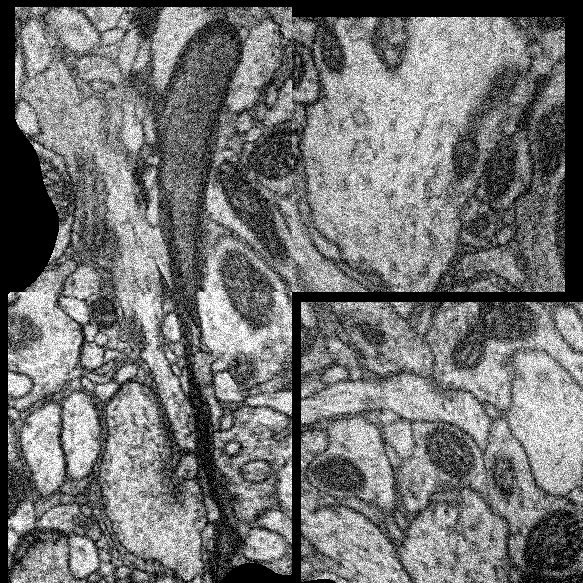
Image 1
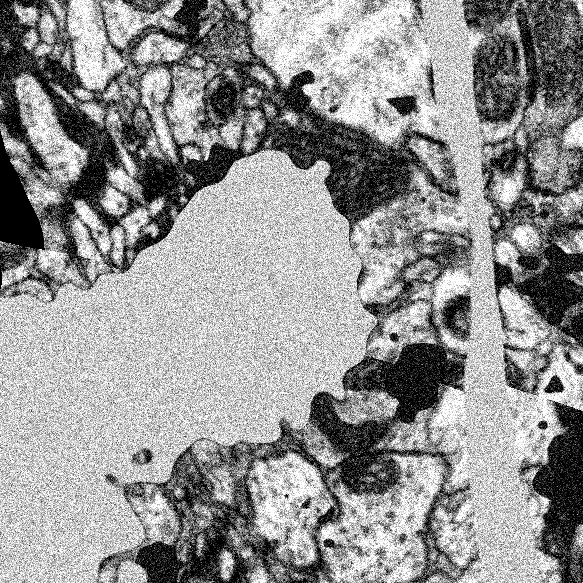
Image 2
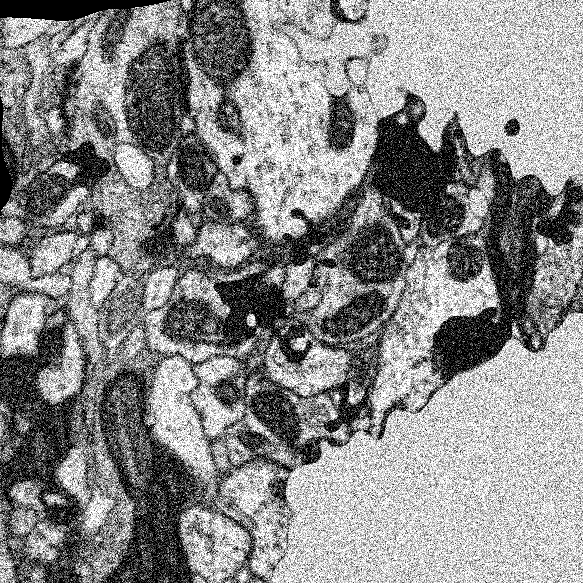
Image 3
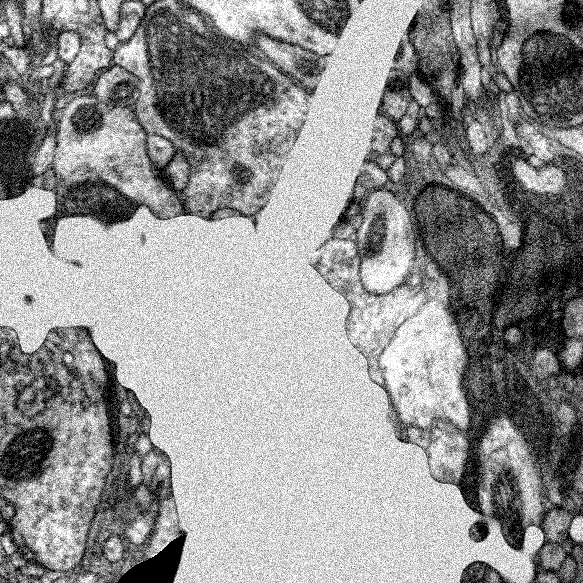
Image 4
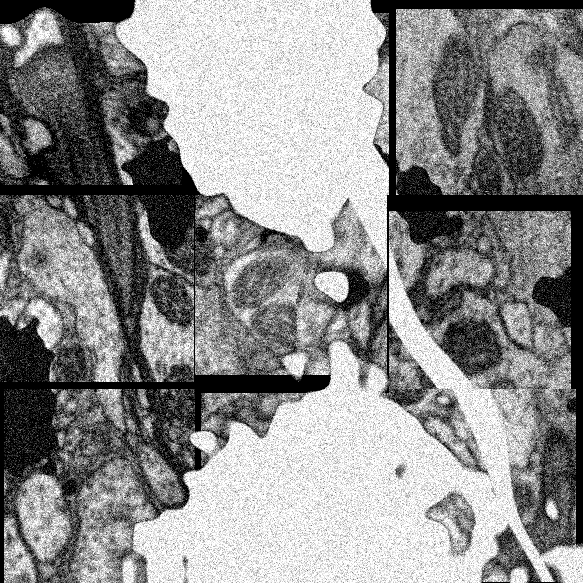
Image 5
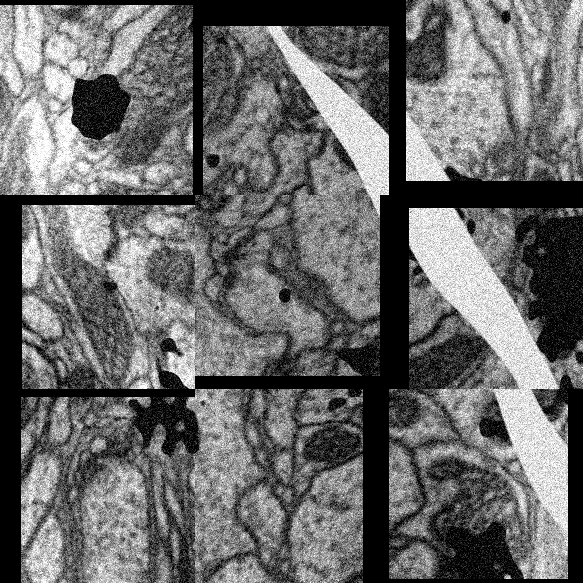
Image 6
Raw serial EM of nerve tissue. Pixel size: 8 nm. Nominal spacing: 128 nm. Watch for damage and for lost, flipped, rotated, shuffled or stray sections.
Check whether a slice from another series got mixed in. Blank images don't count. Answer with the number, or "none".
none

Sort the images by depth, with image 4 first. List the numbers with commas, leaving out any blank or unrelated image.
4, 2, 3, 5, 1, 6

